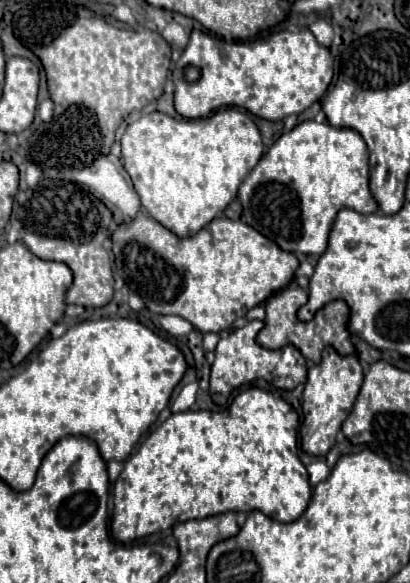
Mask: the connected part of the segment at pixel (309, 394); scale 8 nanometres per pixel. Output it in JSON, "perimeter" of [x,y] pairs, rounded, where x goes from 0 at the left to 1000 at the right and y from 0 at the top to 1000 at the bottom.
{"perimeter":[[[812,597],[788,600],[788,617],[754,631],[754,645],[739,672],[739,727],[734,727],[734,768],[763,782],[793,782],[817,762],[817,748],[832,727],[861,703],[866,683],[885,659],[885,631],[866,607],[827,611]]]}

